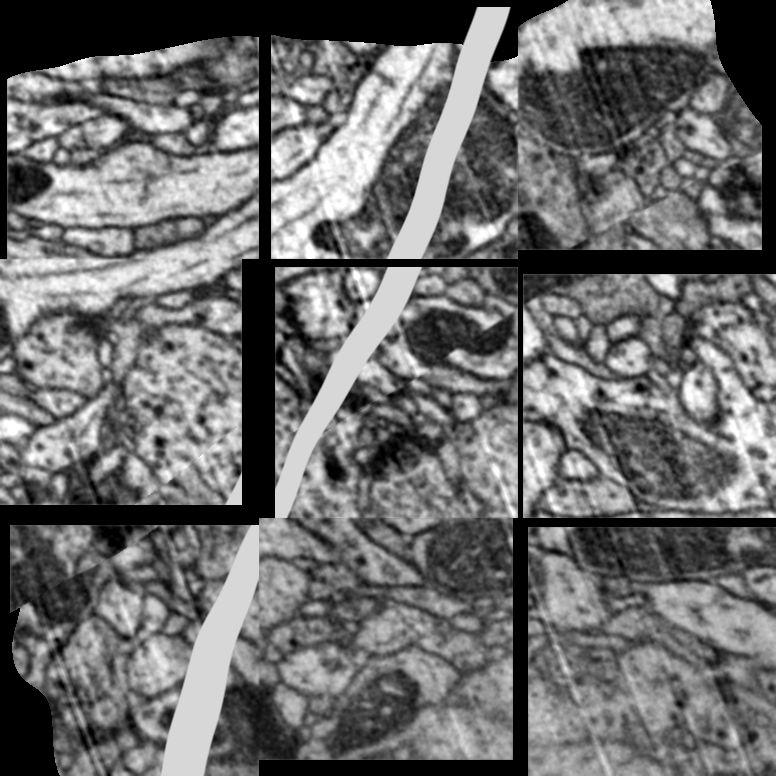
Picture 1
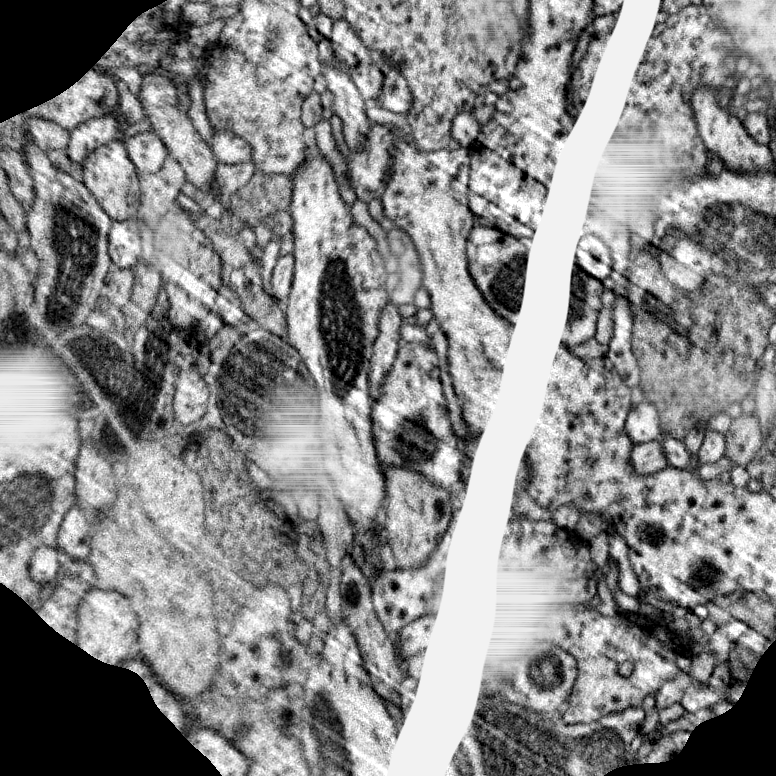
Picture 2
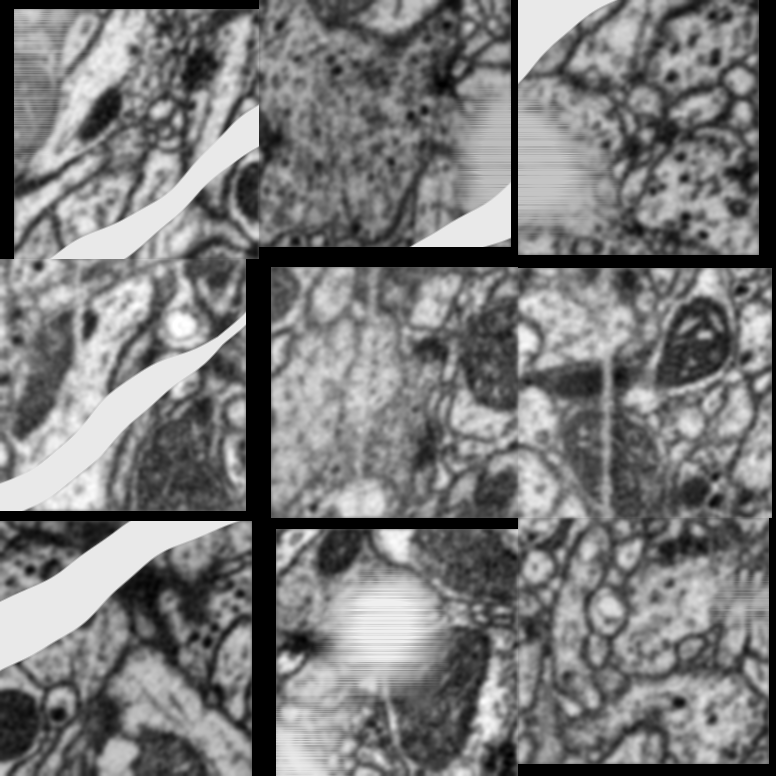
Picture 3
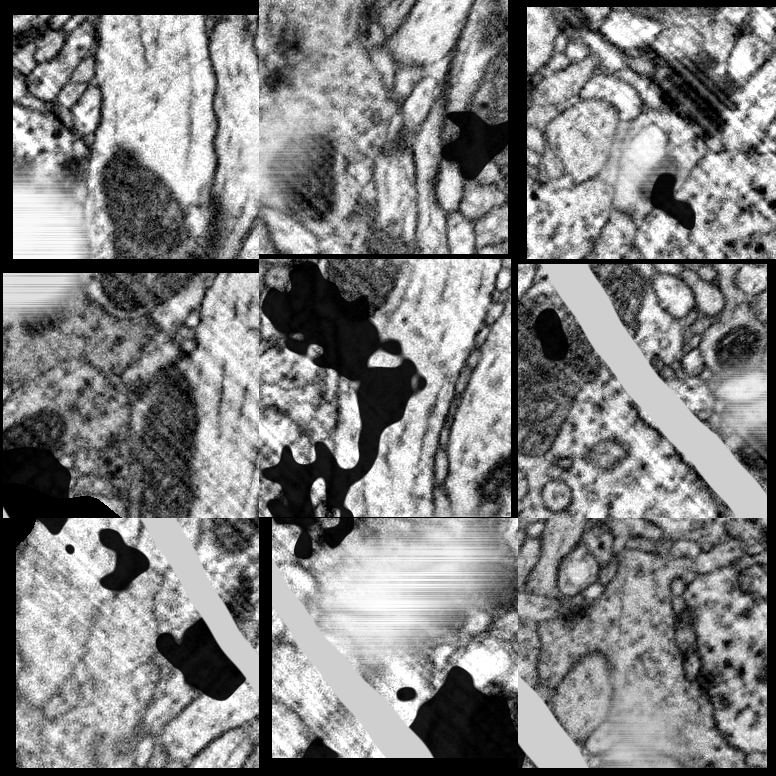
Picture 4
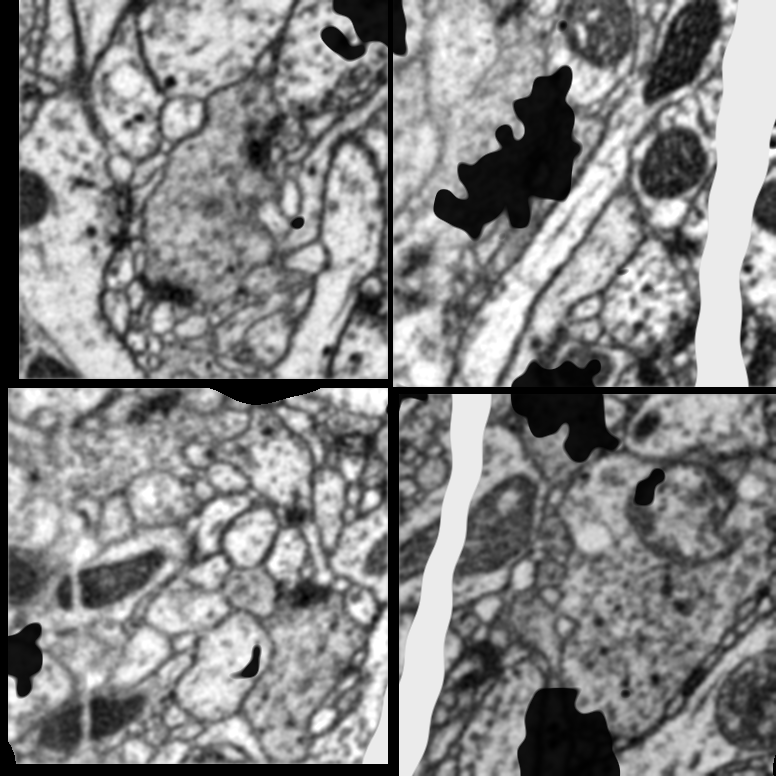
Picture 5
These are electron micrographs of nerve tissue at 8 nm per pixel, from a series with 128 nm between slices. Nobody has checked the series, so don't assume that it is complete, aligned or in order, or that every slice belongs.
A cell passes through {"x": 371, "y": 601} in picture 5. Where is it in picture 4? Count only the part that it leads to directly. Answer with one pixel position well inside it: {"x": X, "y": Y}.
{"x": 607, "y": 87}

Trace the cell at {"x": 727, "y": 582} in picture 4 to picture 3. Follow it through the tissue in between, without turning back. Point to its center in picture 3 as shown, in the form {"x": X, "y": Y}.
{"x": 5, "y": 726}

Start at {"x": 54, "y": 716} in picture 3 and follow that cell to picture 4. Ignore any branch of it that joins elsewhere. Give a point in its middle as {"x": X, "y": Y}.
{"x": 88, "y": 115}

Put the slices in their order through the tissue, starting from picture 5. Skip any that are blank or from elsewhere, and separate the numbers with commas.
5, 2, 3, 1, 4

